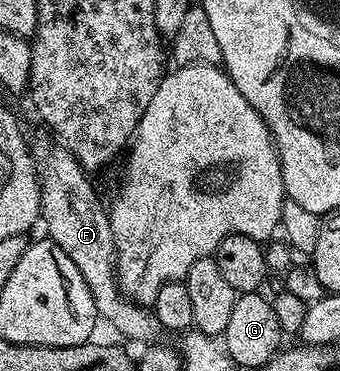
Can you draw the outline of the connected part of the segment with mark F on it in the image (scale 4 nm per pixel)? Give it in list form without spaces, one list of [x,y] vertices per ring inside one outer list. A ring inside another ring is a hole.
[[[65,148],[51,150],[37,162],[39,195],[41,196],[42,225],[47,225],[46,237],[57,243],[61,252],[77,264],[77,272],[85,280],[93,296],[96,315],[103,318],[119,334],[132,338],[135,342],[151,344],[161,334],[161,327],[154,313],[148,307],[138,306],[132,298],[125,298],[119,289],[115,276],[115,241],[108,211],[99,203],[95,190],[91,187],[88,171]]]

